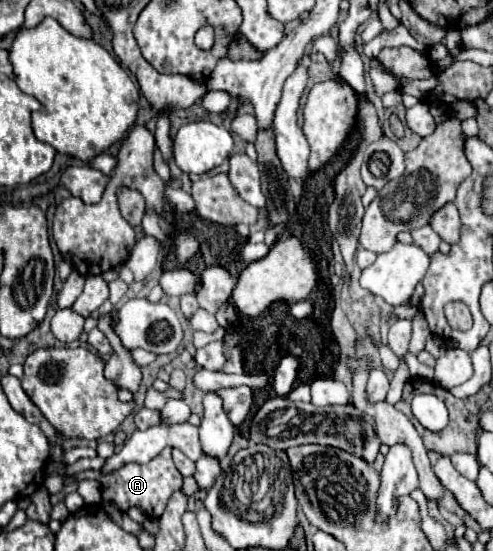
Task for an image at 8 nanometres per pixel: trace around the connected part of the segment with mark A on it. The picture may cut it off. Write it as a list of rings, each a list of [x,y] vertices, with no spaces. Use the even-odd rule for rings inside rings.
[[[166,447],[150,463],[146,463],[146,465],[128,463],[128,465],[120,467],[114,473],[102,475],[100,483],[102,483],[102,499],[110,501],[110,503],[116,503],[120,511],[126,511],[128,507],[140,507],[150,519],[158,519],[166,509],[170,493],[174,493],[182,487],[182,475],[174,467],[172,449]]]

